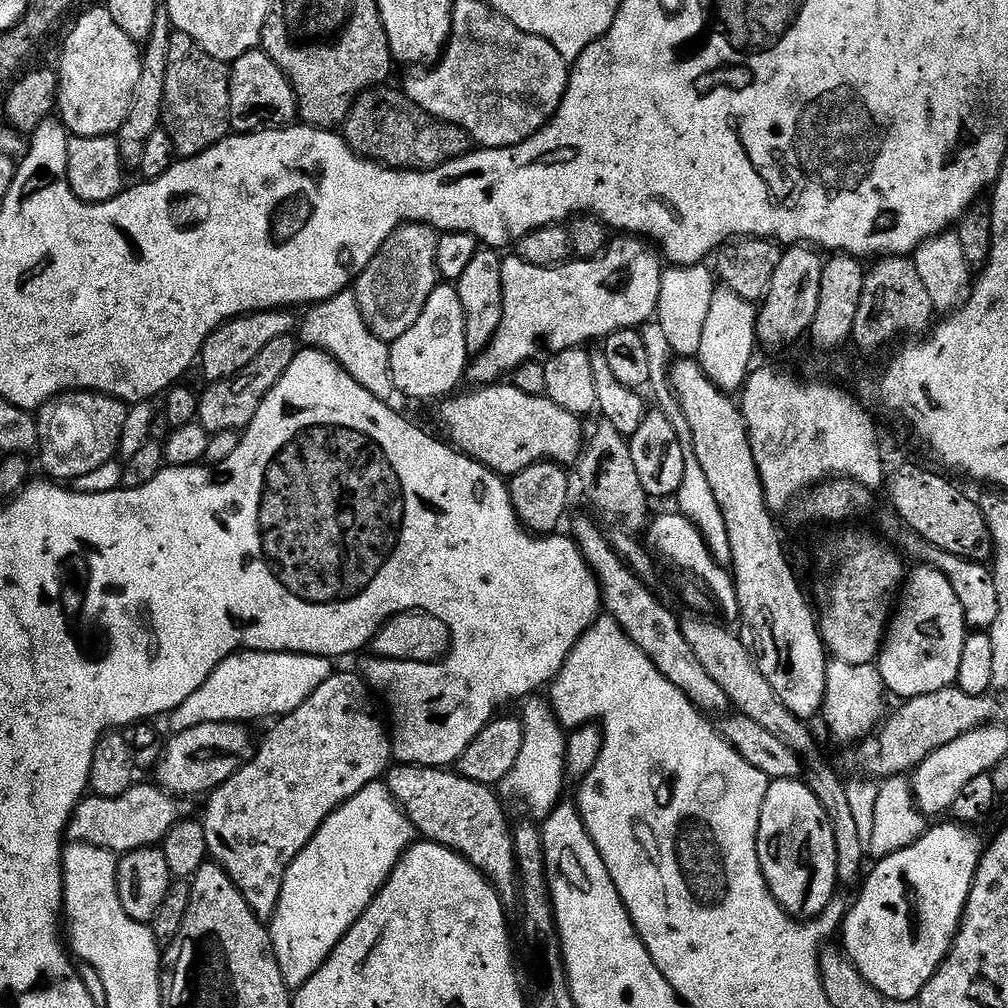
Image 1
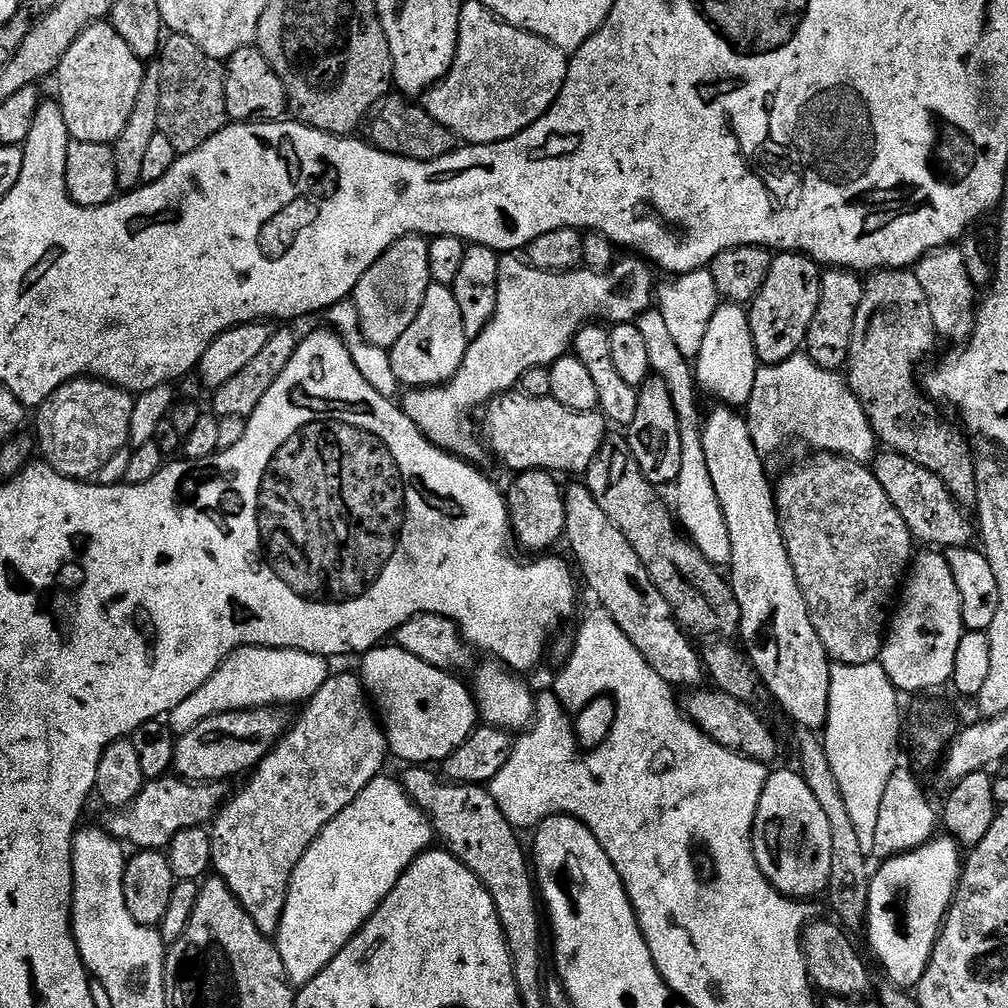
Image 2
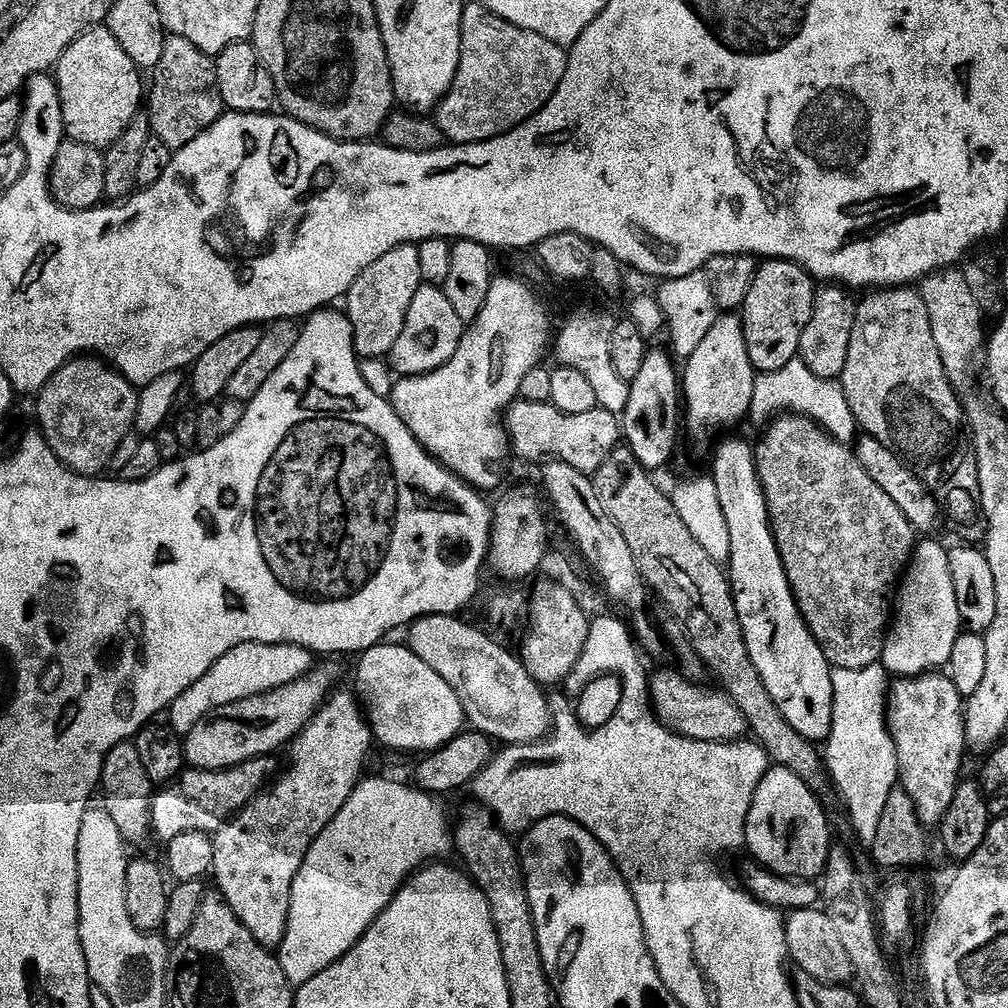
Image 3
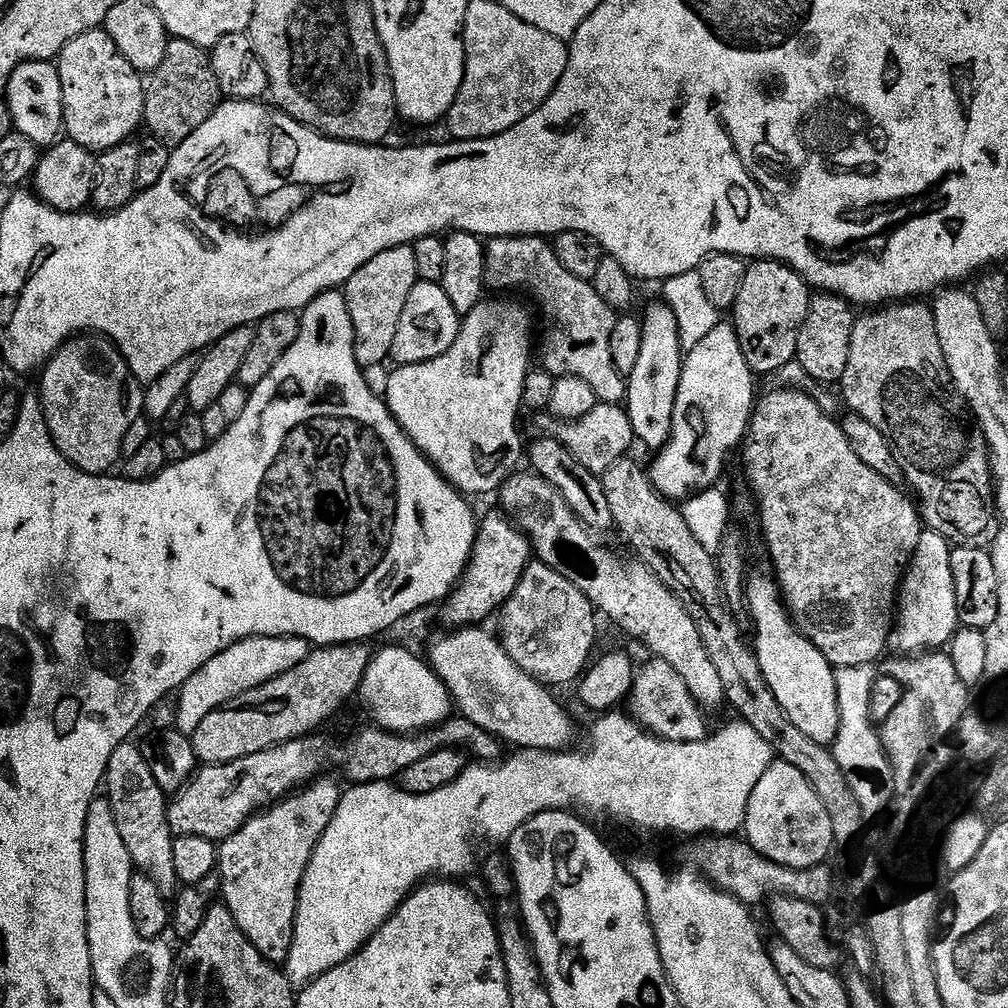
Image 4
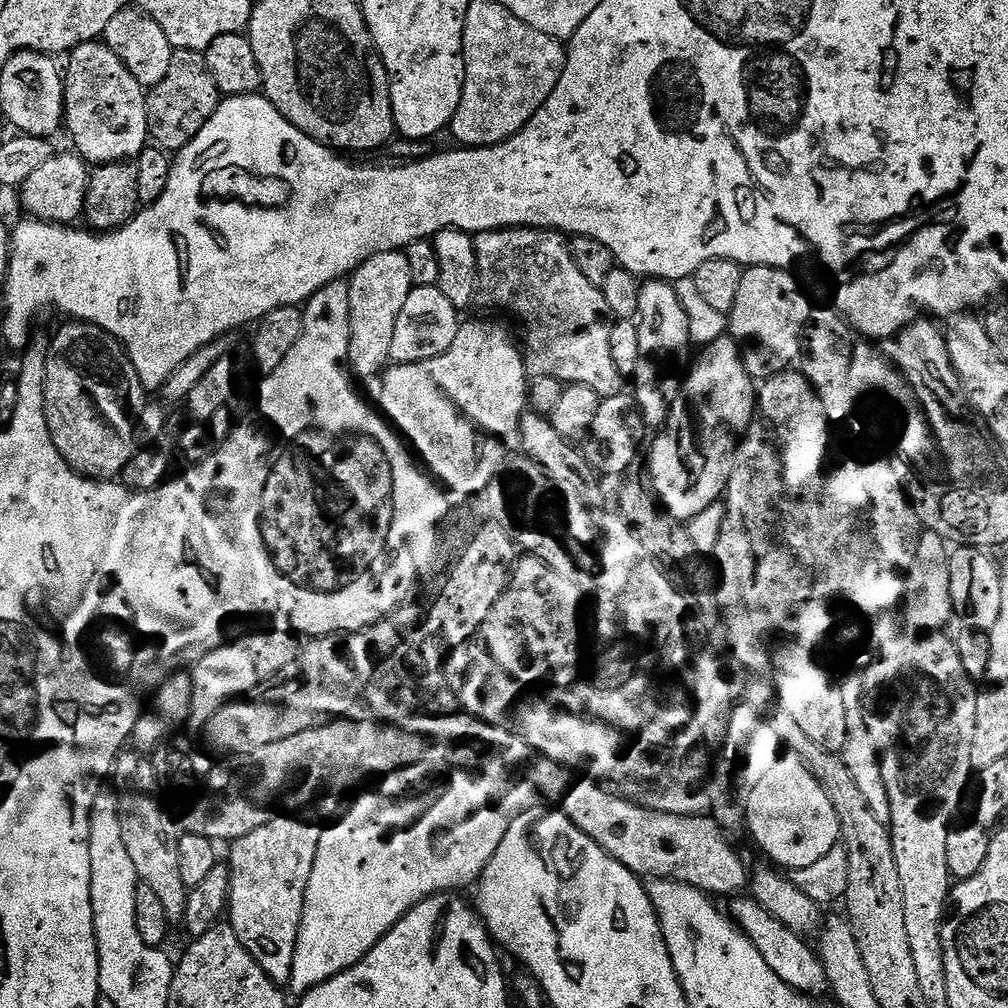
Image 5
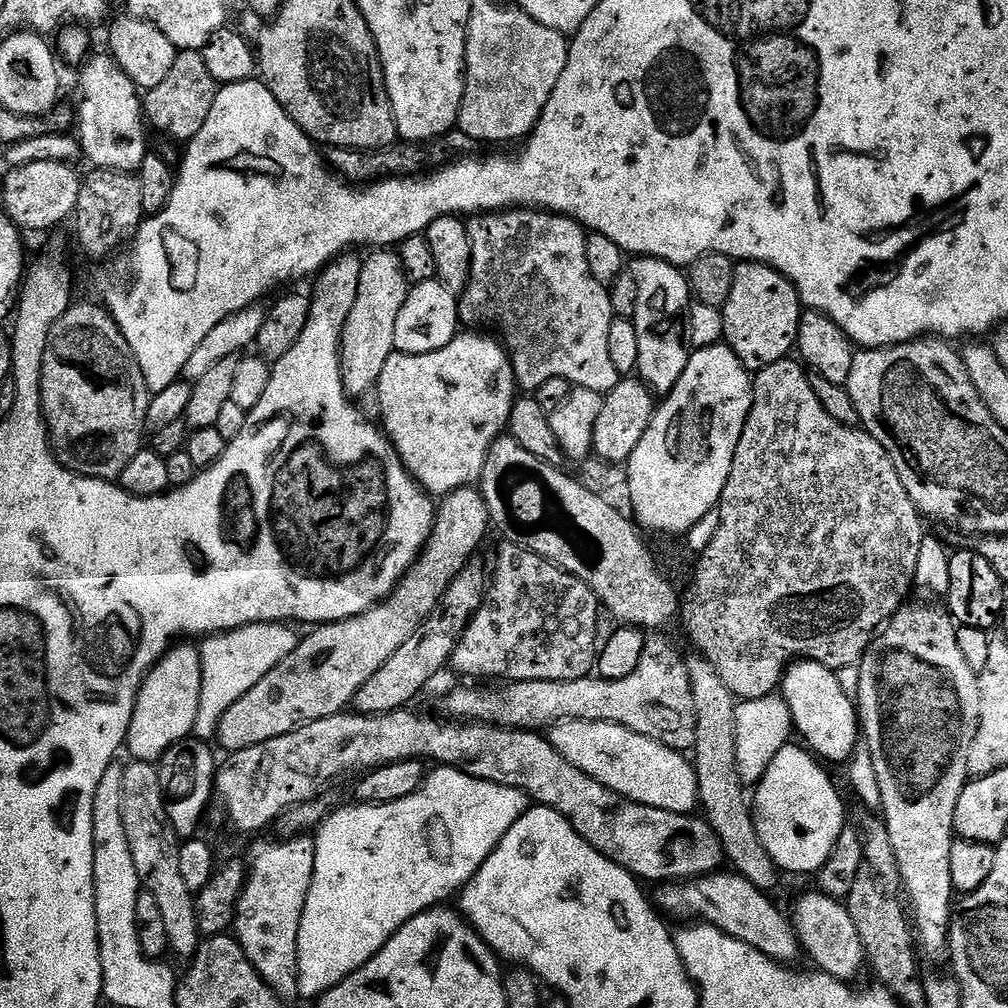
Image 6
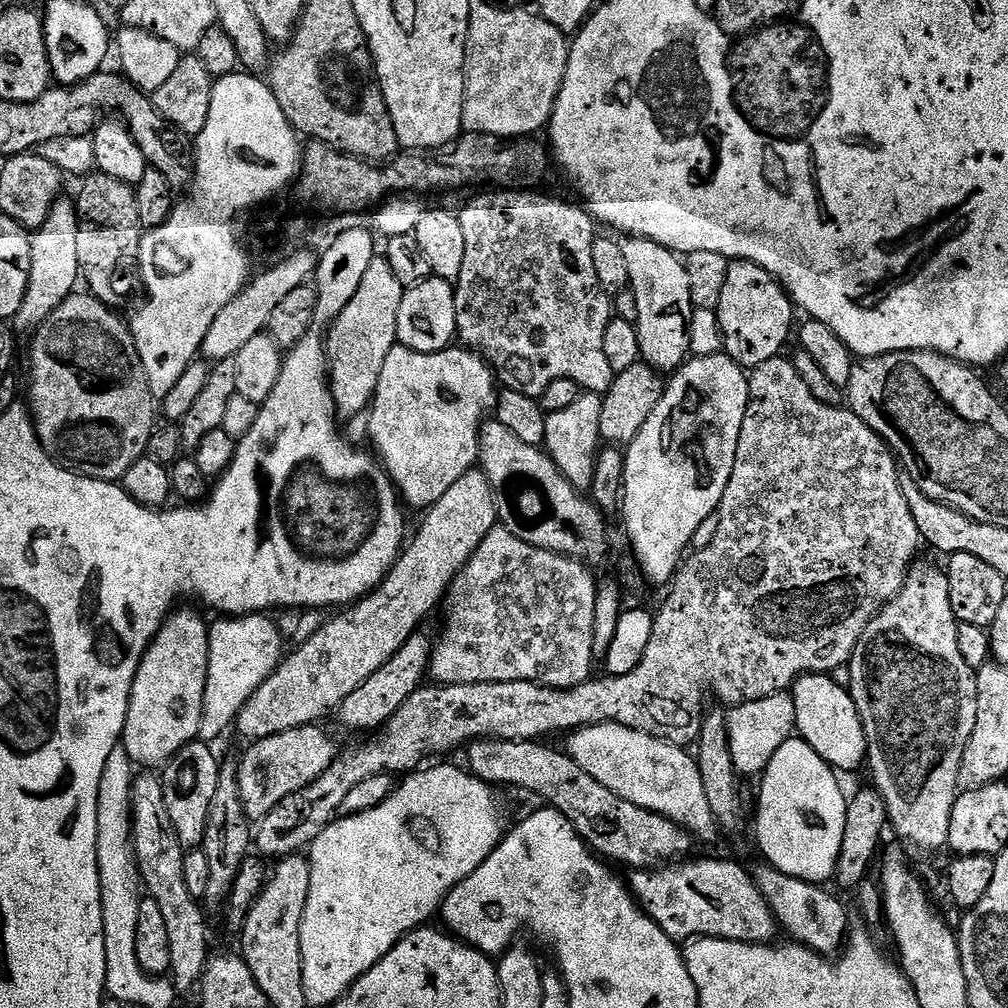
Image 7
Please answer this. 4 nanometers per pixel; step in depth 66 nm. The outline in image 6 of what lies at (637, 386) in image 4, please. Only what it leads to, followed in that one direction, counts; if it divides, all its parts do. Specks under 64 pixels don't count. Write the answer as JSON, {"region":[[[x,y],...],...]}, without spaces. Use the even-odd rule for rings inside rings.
{"region":[[[641,256],[630,264],[630,275],[638,282],[638,310],[632,315],[632,325],[638,330],[639,379],[657,397],[669,396],[678,386],[678,378],[688,365],[690,341],[688,338],[688,309],[694,303],[687,275],[677,265],[668,264],[653,256]]]}

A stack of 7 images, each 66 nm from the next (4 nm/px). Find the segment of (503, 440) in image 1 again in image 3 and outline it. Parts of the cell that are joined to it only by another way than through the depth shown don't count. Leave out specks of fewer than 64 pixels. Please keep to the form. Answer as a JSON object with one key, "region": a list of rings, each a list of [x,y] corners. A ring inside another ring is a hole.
{"region":[[[517,399],[506,413],[508,442],[517,457],[524,460],[547,461],[555,458],[574,466],[574,470],[594,474],[615,448],[622,444],[621,417],[610,414],[610,410],[595,408],[586,414],[566,414],[551,402],[526,402]]]}

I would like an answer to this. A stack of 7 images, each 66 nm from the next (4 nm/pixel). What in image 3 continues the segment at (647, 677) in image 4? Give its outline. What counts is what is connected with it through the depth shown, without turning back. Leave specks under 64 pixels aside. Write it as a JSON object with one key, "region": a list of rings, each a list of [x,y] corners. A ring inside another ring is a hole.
{"region":[[[664,668],[661,672],[653,671],[650,676],[650,691],[652,707],[656,715],[679,736],[685,736],[698,742],[711,744],[731,744],[740,742],[749,735],[750,729],[742,710],[728,693],[723,690],[711,692],[708,688],[699,688],[699,683],[693,682],[683,672],[673,668]]]}

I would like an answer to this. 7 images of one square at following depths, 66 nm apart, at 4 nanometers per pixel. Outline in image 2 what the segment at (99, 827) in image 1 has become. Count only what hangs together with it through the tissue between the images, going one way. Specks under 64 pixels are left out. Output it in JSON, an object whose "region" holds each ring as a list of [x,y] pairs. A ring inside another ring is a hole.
{"region":[[[172,774],[147,781],[138,798],[134,798],[134,802],[126,810],[111,813],[106,831],[118,841],[129,845],[132,843],[136,850],[167,849],[174,834],[178,834],[183,828],[203,828],[215,821],[216,813],[224,807],[230,796],[230,792],[224,788],[227,787],[220,782],[185,782]]]}

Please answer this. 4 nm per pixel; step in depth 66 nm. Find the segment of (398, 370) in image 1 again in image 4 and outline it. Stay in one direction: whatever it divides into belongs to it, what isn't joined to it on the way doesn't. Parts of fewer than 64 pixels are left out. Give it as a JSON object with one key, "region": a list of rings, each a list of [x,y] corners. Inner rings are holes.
{"region":[[[418,282],[414,290],[410,292],[410,298],[406,300],[406,310],[402,310],[402,322],[398,322],[398,334],[394,334],[394,346],[390,357],[391,363],[396,366],[406,364],[422,364],[446,354],[450,346],[460,333],[460,322],[462,317],[450,306],[450,298],[446,298],[446,290],[442,290],[438,284],[425,284]]]}

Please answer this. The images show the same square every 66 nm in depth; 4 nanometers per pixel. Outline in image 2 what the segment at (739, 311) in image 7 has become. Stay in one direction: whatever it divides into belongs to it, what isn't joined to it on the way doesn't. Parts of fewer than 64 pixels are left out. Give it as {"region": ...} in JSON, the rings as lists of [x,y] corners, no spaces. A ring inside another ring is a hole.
{"region":[[[781,252],[773,255],[770,274],[766,274],[766,282],[762,282],[762,290],[758,290],[758,294],[747,309],[750,334],[754,338],[756,358],[761,365],[786,362],[788,358],[803,349],[804,339],[810,330],[810,321],[814,319],[814,310],[818,310],[821,275],[821,265],[800,252]]]}

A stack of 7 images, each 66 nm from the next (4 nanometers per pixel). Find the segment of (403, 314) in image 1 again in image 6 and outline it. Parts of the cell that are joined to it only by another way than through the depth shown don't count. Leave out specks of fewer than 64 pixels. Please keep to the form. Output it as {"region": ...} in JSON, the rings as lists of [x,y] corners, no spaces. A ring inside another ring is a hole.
{"region":[[[372,250],[367,253],[362,263],[362,274],[358,282],[358,298],[354,298],[354,306],[350,310],[350,318],[346,318],[344,333],[340,339],[340,369],[342,382],[349,397],[358,398],[364,392],[373,391],[382,378],[382,369],[396,351],[394,346],[394,322],[398,318],[402,306],[410,291],[408,275],[402,270],[400,257],[392,250]]]}

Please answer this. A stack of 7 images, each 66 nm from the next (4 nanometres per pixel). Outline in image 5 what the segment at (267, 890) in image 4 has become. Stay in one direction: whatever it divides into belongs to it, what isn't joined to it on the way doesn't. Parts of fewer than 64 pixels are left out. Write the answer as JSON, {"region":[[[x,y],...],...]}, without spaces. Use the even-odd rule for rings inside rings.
{"region":[[[299,815],[275,816],[266,826],[258,826],[254,834],[231,841],[229,848],[232,849],[226,857],[230,868],[227,923],[232,932],[238,934],[238,942],[250,950],[250,958],[281,986],[292,979],[306,886],[310,886],[310,873],[314,870],[314,858],[318,858],[322,831],[321,825],[299,820],[296,816]]]}

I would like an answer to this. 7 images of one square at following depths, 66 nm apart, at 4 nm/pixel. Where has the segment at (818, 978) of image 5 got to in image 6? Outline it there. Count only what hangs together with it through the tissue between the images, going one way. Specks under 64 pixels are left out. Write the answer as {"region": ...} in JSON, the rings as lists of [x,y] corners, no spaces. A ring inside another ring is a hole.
{"region":[[[721,870],[687,882],[664,882],[657,888],[660,889],[654,895],[654,904],[665,917],[684,920],[680,922],[712,924],[730,938],[746,942],[746,946],[766,954],[778,964],[792,966],[796,959],[801,959],[800,940],[792,928],[791,919],[772,905],[769,895],[735,870]]]}

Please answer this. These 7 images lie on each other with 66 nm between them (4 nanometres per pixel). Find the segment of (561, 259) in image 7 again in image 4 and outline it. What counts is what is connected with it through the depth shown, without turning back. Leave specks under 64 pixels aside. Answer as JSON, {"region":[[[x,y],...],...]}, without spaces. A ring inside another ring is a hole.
{"region":[[[498,236],[487,241],[486,285],[496,294],[516,294],[525,292],[530,299],[536,300],[540,307],[540,316],[544,319],[544,333],[538,336],[538,364],[545,368],[551,376],[573,376],[582,378],[582,382],[594,390],[597,401],[601,404],[623,405],[628,399],[626,378],[614,366],[614,357],[610,354],[610,334],[614,334],[614,326],[618,314],[602,298],[598,298],[598,290],[587,280],[574,278],[570,270],[558,262],[555,247],[543,236]]]}

